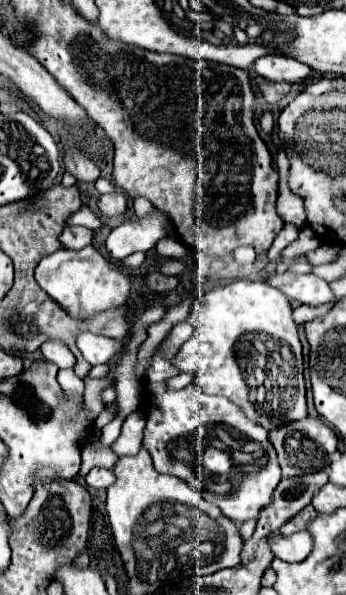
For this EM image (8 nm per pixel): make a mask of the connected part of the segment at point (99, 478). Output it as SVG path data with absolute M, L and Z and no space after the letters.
M92 468L86 476L86 484L90 488L96 488L96 490L102 490L102 488L108 488L110 484L114 484L116 476L112 470L106 470L106 468Z

